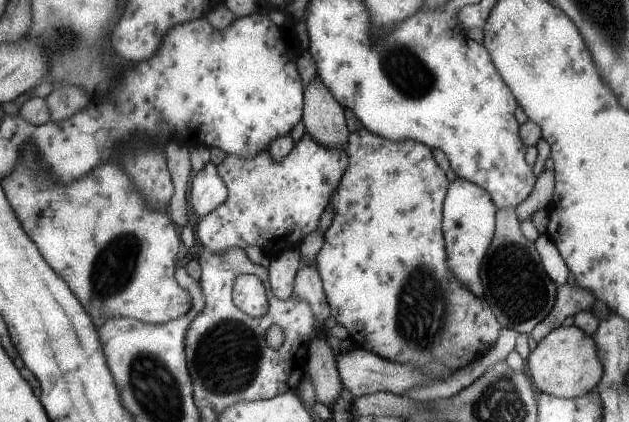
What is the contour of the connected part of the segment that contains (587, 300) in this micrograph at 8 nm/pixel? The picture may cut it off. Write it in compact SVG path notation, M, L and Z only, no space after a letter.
M565 282L558 286L558 300L555 301L555 307L551 309L550 315L535 325L534 331L528 335L534 337L537 342L541 341L551 331L561 326L567 317L575 316L579 311L591 311L594 303L595 297L591 295L591 291L583 289L579 283L570 285Z

